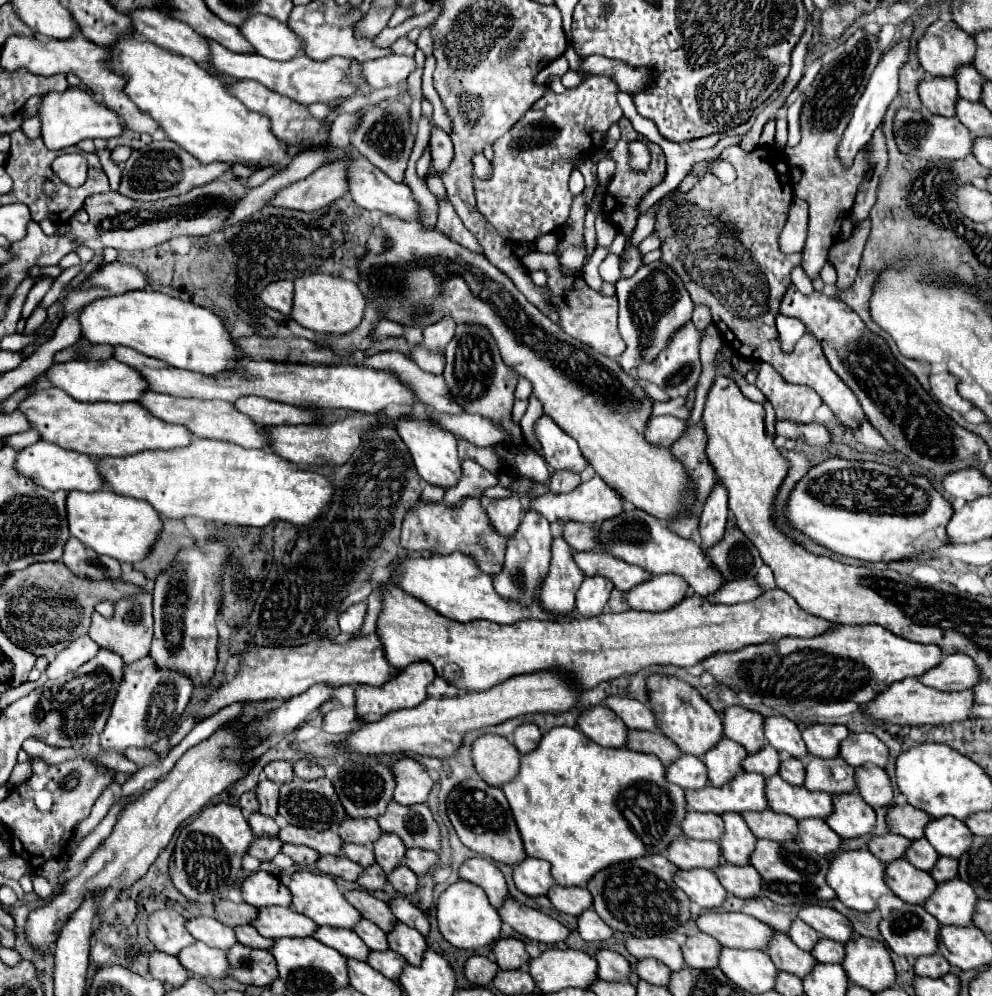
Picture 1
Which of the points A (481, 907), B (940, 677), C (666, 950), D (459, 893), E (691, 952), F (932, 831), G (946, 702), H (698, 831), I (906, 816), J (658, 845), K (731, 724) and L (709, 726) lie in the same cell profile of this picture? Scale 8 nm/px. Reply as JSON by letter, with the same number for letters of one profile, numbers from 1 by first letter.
{"A":1,"B":2,"C":3,"D":1,"E":4,"F":5,"G":6,"H":7,"I":8,"J":9,"K":10,"L":11}

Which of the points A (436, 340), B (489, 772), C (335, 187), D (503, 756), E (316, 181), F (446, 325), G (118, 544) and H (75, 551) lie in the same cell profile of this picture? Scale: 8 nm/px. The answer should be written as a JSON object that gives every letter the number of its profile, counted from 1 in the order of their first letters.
{"A":1,"B":2,"C":3,"D":2,"E":3,"F":1,"G":4,"H":5}

